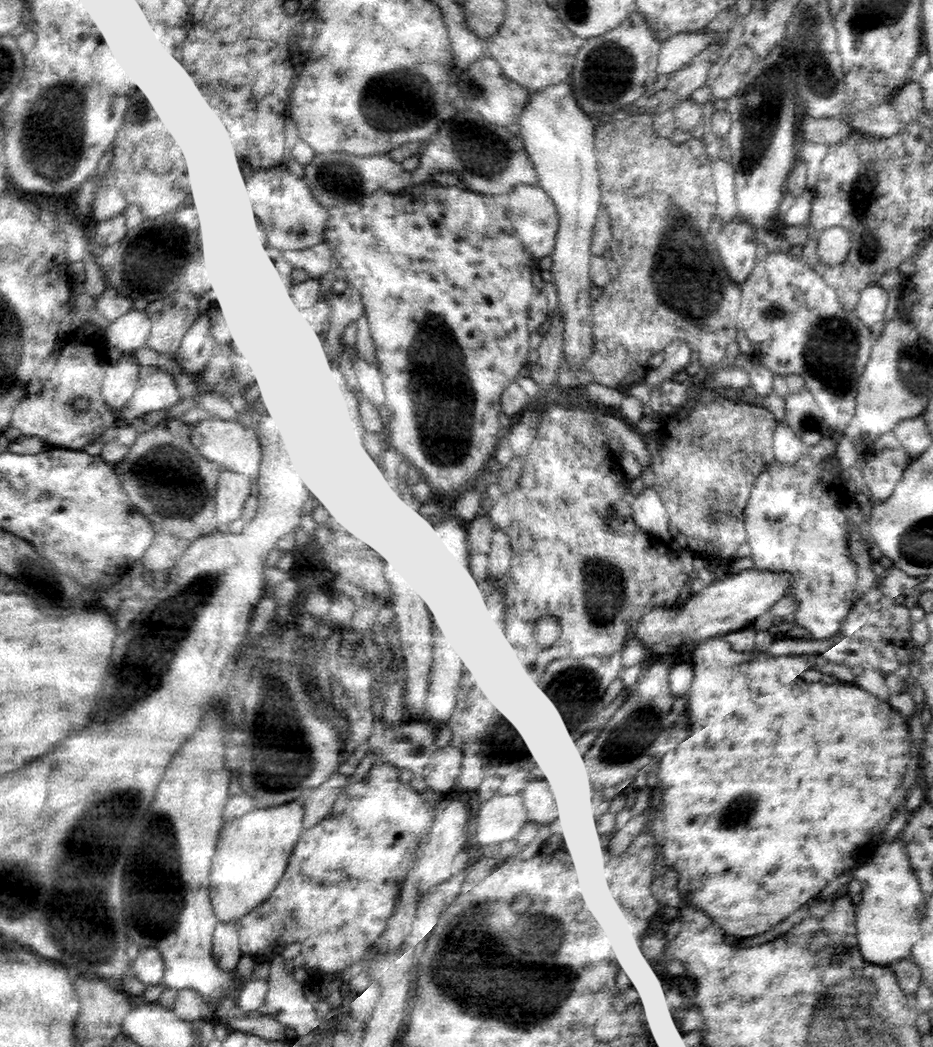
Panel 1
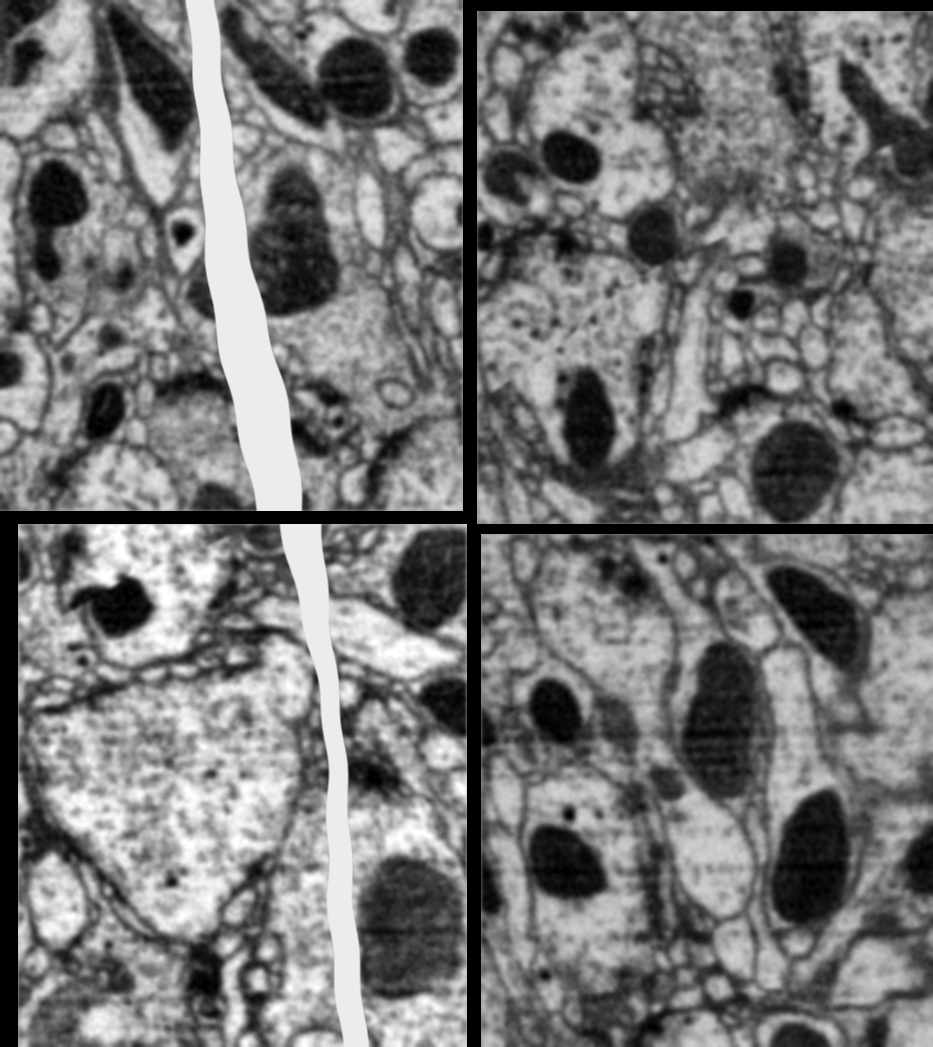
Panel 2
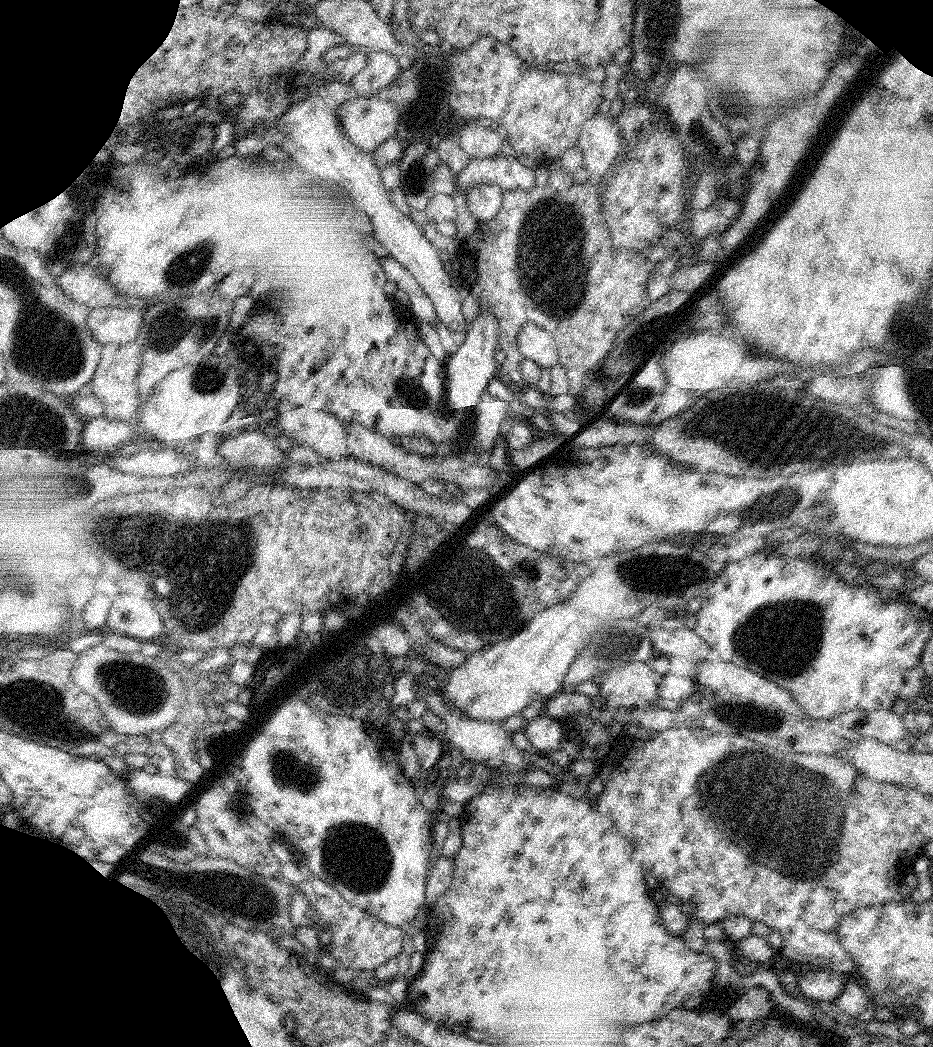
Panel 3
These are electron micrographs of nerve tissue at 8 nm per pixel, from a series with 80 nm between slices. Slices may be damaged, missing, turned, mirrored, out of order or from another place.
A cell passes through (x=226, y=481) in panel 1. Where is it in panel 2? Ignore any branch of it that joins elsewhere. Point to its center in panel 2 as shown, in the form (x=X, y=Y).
(x=735, y=494)

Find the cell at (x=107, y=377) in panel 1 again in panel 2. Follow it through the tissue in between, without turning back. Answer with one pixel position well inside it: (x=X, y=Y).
(x=815, y=355)

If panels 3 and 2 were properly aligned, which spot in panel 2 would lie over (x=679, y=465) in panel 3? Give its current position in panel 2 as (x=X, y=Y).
(x=679, y=676)

